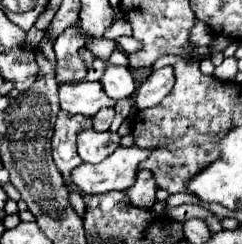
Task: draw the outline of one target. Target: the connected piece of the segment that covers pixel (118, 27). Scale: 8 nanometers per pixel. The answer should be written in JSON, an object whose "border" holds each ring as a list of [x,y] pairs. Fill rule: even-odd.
{"border":[[[124,18],[114,22],[104,33],[106,39],[117,40],[121,36],[132,36],[132,28]]]}

